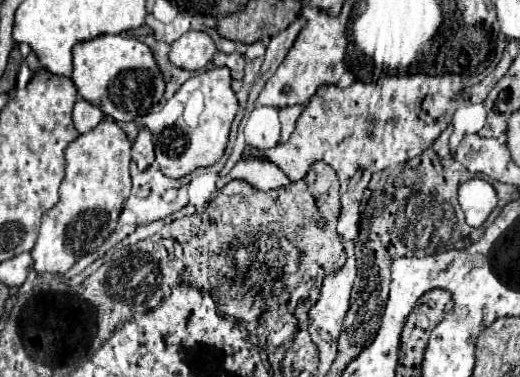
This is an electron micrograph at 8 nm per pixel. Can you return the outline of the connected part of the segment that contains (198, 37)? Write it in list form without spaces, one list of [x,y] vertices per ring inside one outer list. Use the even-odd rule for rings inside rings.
[[[187,31],[171,45],[169,61],[181,69],[199,71],[213,59],[215,53],[215,43],[207,33]]]

